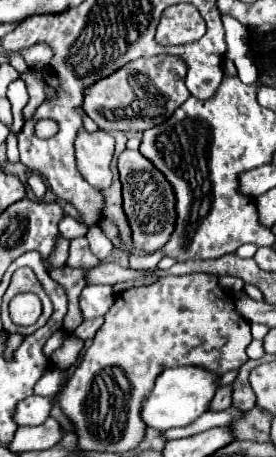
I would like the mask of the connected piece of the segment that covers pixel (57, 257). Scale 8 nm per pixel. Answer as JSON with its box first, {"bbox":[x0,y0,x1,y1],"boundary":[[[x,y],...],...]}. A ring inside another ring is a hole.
{"bbox":[49,237,68,272],"boundary":[[[58,237],[58,241],[56,241],[56,249],[54,249],[54,253],[52,253],[52,257],[50,257],[50,267],[49,272],[52,269],[56,269],[56,267],[62,267],[64,263],[66,263],[66,259],[68,259],[68,241],[66,239],[62,239],[62,237]]]}

